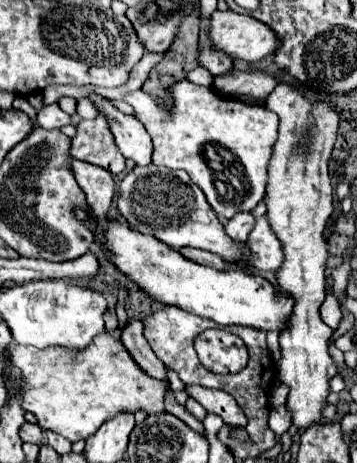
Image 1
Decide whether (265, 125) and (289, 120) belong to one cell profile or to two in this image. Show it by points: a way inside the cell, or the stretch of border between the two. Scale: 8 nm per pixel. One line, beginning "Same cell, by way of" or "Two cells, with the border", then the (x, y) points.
Two cells, with the border (263, 200), (267, 183), (268, 163), (278, 138), (277, 130), (279, 127), (279, 117), (265, 106)

